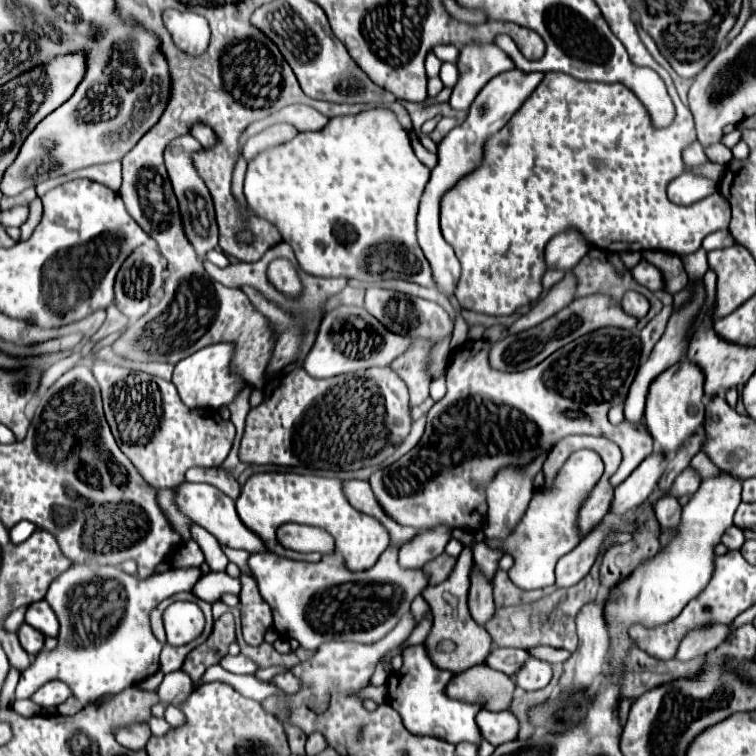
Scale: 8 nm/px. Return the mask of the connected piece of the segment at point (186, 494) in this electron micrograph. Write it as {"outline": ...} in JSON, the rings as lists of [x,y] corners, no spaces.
{"outline":[[[183,481],[181,485],[175,487],[175,503],[189,519],[193,519],[193,523],[205,527],[221,545],[231,547],[231,549],[245,549],[249,553],[265,551],[265,545],[261,543],[261,539],[257,535],[253,535],[253,531],[249,531],[241,523],[241,519],[235,511],[235,503],[225,493],[221,493],[217,487],[211,487],[207,483]]]}

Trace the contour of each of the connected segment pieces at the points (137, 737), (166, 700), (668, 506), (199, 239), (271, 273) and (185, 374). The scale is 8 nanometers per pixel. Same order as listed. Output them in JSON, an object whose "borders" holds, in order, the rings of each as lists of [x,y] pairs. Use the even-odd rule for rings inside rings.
{"borders":[[[[133,725],[133,727],[119,729],[115,737],[123,747],[127,747],[131,751],[141,751],[141,749],[145,749],[145,745],[149,741],[151,731],[149,731],[149,725]]],[[[175,671],[175,673],[165,675],[157,693],[163,705],[181,705],[193,693],[193,683],[189,675],[183,675],[183,671]]],[[[659,497],[653,503],[653,511],[661,527],[677,527],[681,523],[681,505],[677,497]]],[[[181,135],[169,143],[163,157],[165,157],[165,167],[169,173],[171,185],[173,185],[173,193],[179,201],[181,219],[189,227],[189,229],[183,229],[187,235],[187,241],[193,245],[193,249],[199,257],[205,257],[207,251],[217,249],[217,223],[215,223],[215,211],[213,211],[213,201],[209,195],[209,189],[197,175],[197,171],[193,167],[193,159],[191,159],[191,153],[195,153],[199,149],[201,149],[201,143],[197,139],[193,139],[191,135]]],[[[271,261],[267,267],[267,279],[273,283],[277,291],[281,291],[291,299],[297,299],[303,293],[299,275],[289,261]]],[[[217,343],[217,345],[209,345],[201,351],[189,355],[187,359],[183,359],[175,365],[173,385],[177,387],[179,397],[187,407],[219,409],[219,407],[229,405],[235,399],[235,395],[245,387],[245,381],[231,371],[231,355],[233,355],[231,343]]]]}

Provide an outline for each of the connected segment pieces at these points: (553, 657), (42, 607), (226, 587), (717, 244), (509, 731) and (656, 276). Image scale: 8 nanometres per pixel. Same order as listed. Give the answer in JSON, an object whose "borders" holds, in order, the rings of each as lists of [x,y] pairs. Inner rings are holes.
{"borders":[[[[531,647],[527,653],[537,657],[537,659],[543,659],[543,661],[547,661],[551,665],[553,663],[563,663],[569,657],[569,653],[565,653],[561,649],[553,649],[553,647]]],[[[37,601],[37,603],[29,605],[29,609],[25,613],[25,623],[29,623],[31,627],[35,627],[37,631],[41,631],[47,637],[57,637],[57,633],[59,633],[59,621],[47,601]]],[[[217,571],[203,575],[193,587],[193,593],[207,603],[217,603],[227,593],[239,595],[239,591],[241,591],[239,579],[233,579],[227,573],[217,573]]],[[[717,231],[717,233],[711,233],[703,239],[703,249],[705,251],[713,251],[713,249],[725,249],[729,245],[733,245],[735,239],[729,231]]],[[[481,709],[477,713],[475,721],[479,725],[481,737],[487,739],[495,747],[499,747],[507,741],[513,741],[517,737],[517,731],[519,731],[519,723],[511,711],[493,713],[493,711]]],[[[641,259],[633,269],[631,269],[633,277],[649,287],[651,291],[663,291],[665,289],[665,283],[663,283],[663,275],[661,275],[661,269],[657,269],[655,265],[651,265],[647,259]]]]}

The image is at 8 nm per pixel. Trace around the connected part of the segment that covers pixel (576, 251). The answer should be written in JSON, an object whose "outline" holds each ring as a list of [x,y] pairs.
{"outline":[[[569,229],[565,233],[555,235],[547,249],[545,249],[545,259],[547,259],[547,269],[561,269],[569,271],[573,269],[585,253],[589,253],[589,243],[577,229]]]}

